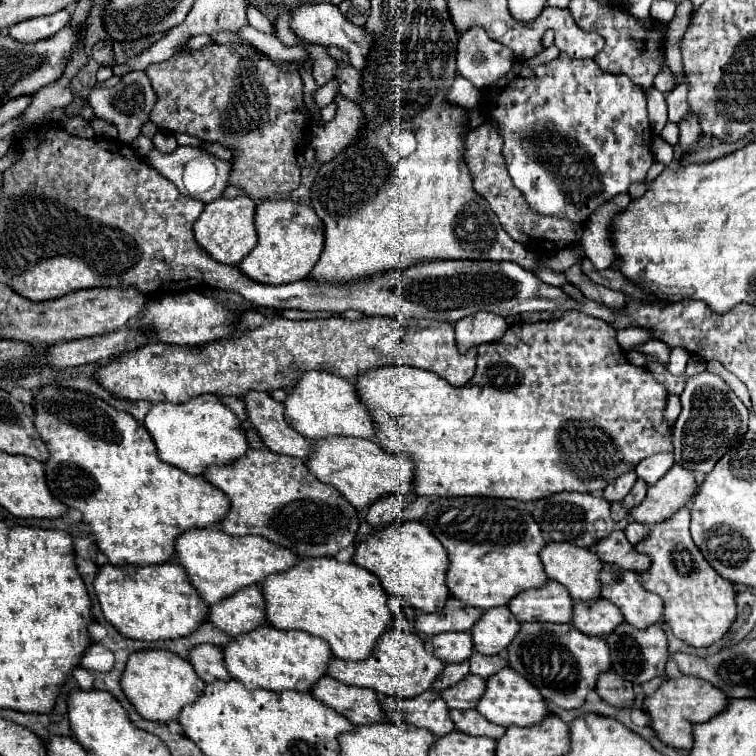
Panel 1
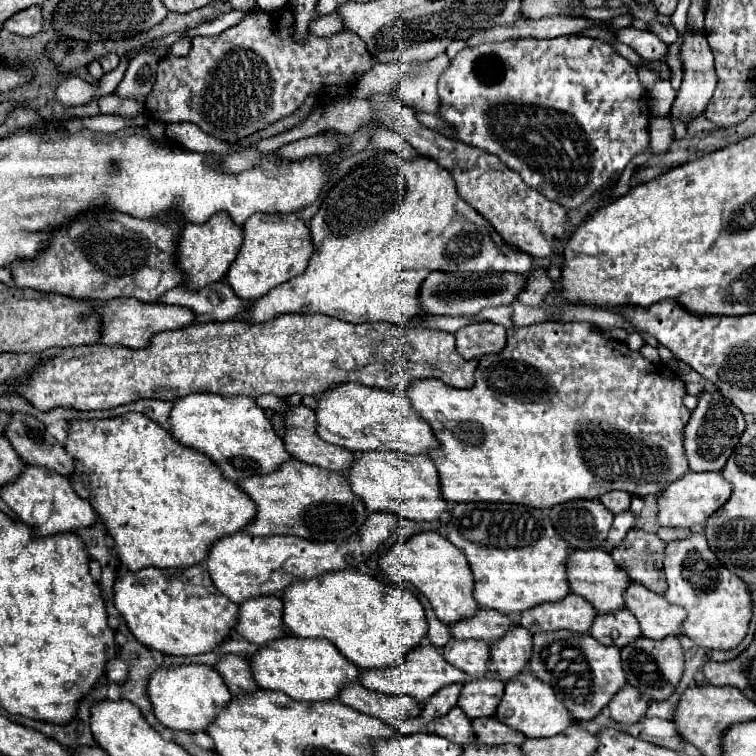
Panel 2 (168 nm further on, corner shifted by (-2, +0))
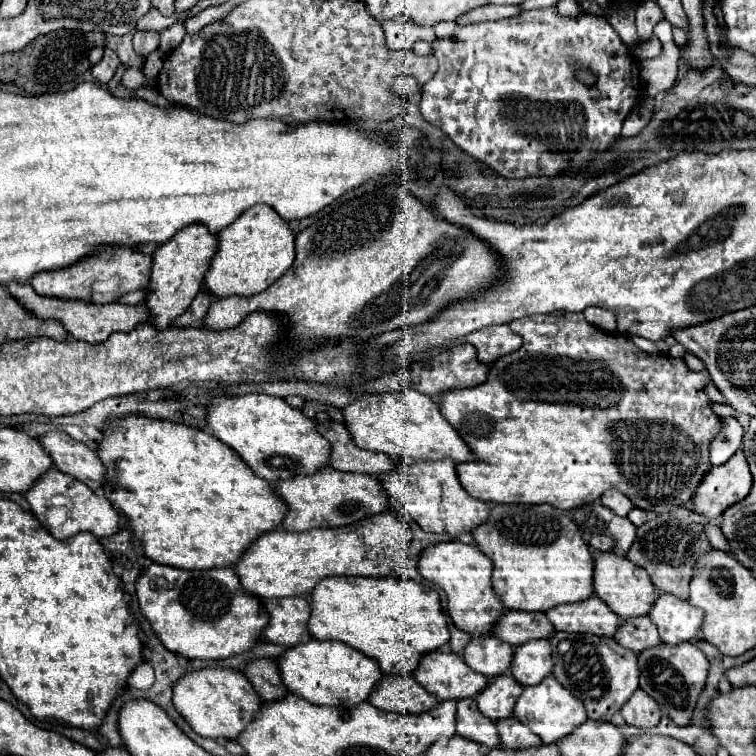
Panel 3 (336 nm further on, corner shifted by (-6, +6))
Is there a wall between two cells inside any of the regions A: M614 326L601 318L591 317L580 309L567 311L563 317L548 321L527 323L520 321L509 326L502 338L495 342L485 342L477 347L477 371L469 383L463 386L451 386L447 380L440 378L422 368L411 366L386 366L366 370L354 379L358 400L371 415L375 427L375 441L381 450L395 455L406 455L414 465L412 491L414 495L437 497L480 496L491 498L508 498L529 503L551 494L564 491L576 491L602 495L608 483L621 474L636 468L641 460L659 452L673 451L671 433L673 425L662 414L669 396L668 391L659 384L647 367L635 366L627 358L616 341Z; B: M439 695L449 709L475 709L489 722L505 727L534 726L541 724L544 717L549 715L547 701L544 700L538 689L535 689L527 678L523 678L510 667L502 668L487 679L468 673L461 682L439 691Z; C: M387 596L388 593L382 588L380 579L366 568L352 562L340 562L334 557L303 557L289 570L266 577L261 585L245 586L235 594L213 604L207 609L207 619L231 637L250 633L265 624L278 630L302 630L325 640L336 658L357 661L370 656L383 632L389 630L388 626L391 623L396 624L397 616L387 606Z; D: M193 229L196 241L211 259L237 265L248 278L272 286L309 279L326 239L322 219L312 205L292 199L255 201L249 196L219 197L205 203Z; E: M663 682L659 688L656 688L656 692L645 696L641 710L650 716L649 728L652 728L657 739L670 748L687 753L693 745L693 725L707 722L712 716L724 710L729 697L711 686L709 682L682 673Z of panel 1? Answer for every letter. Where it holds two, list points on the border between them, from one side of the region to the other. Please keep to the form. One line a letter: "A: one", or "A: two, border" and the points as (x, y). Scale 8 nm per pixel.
A: one
B: two, border (486, 679), (483, 692), (475, 703), (475, 708)
C: two, border (261, 585), (260, 590), (264, 599), (264, 620), (266, 623)
D: two, border (257, 201), (254, 210), (257, 241), (254, 247), (237, 265)
E: one

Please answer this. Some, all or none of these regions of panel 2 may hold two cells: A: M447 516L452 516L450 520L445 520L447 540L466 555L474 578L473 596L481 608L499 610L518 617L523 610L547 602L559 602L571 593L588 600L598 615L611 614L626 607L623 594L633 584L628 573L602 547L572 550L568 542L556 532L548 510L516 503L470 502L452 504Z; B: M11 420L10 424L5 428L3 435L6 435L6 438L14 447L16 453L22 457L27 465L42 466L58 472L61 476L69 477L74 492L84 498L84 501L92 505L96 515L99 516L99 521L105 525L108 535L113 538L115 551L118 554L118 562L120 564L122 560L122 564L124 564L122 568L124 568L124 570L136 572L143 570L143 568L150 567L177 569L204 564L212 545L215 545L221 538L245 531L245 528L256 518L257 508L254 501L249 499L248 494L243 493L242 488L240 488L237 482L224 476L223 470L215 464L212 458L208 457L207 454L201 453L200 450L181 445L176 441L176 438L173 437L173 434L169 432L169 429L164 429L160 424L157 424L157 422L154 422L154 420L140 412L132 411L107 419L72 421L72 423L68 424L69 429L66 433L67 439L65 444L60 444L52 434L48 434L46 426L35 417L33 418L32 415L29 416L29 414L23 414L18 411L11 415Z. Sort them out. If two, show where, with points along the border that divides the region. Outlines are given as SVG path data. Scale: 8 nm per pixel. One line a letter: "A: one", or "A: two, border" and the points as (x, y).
A: two, border (572, 550), (567, 557), (565, 565), (566, 577), (571, 592)
B: two, border (65, 444), (64, 448), (72, 458), (74, 465), (74, 469), (69, 477)

